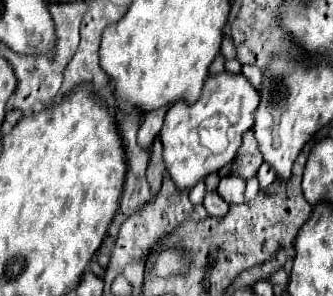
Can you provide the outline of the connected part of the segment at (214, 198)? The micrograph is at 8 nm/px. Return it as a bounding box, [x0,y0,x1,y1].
[203,191,229,217]

